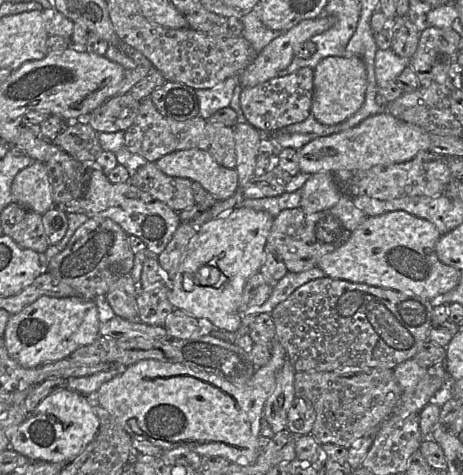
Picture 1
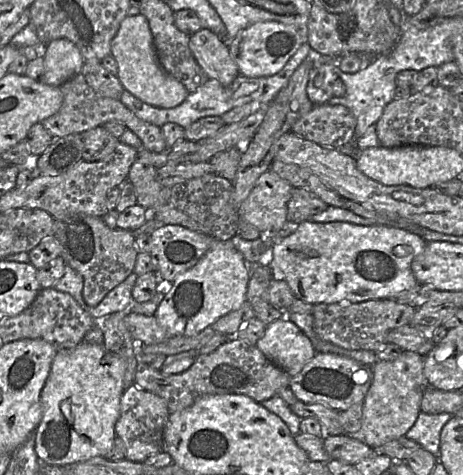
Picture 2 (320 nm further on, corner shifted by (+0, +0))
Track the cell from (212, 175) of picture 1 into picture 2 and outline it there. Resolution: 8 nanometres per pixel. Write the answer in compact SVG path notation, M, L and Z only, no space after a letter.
M306 220L299 223L293 233L273 245L273 259L269 268L275 280L288 283L296 299L312 305L388 299L418 284L411 270L411 262L424 251L426 243L419 235L392 226Z

